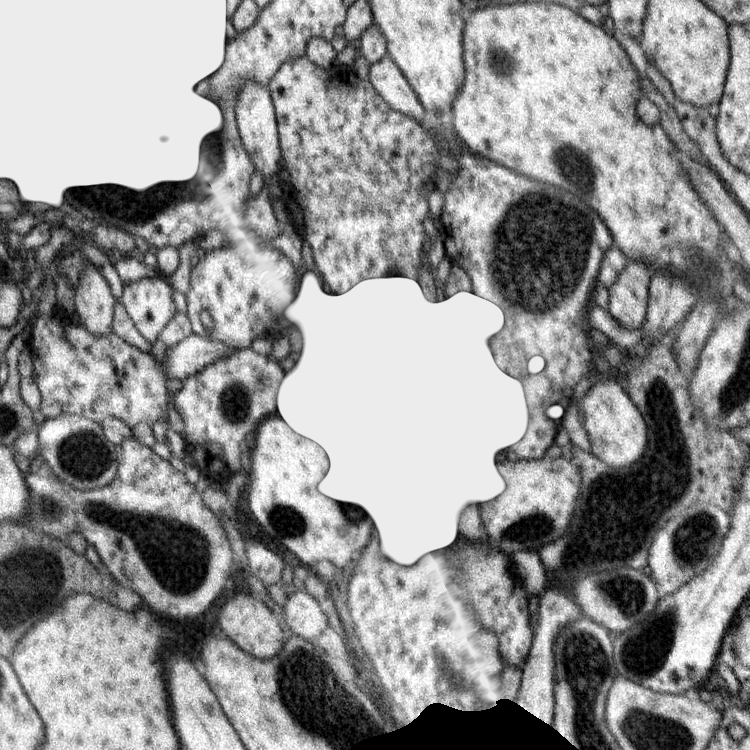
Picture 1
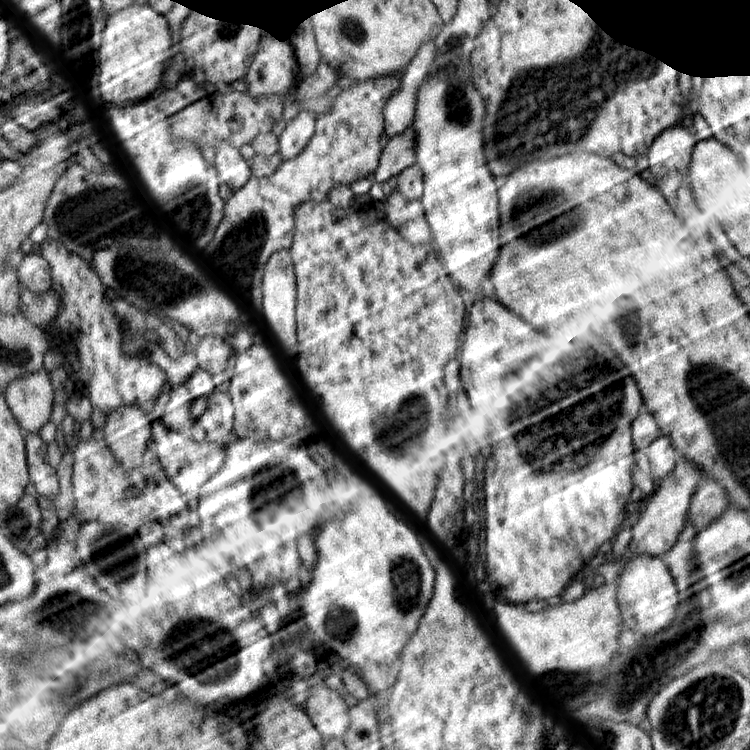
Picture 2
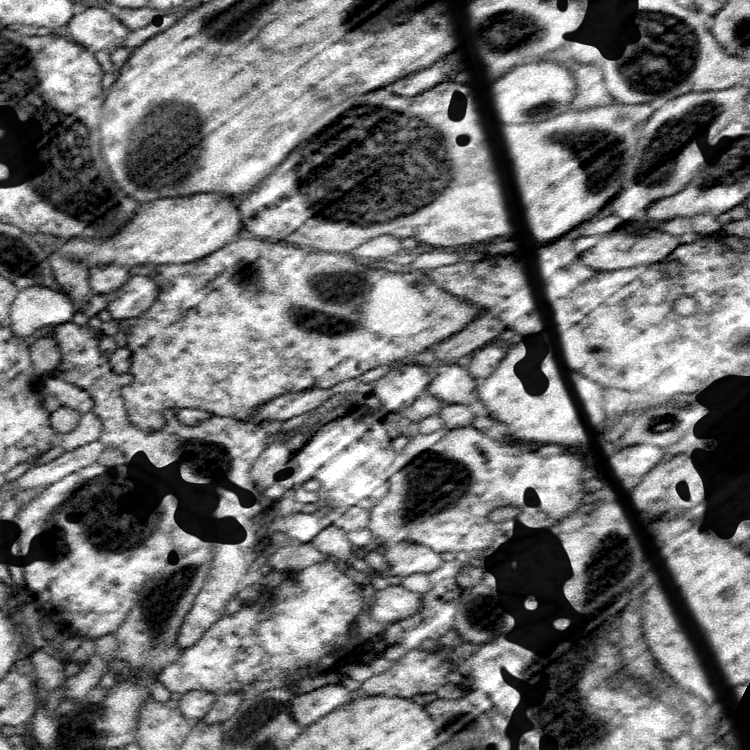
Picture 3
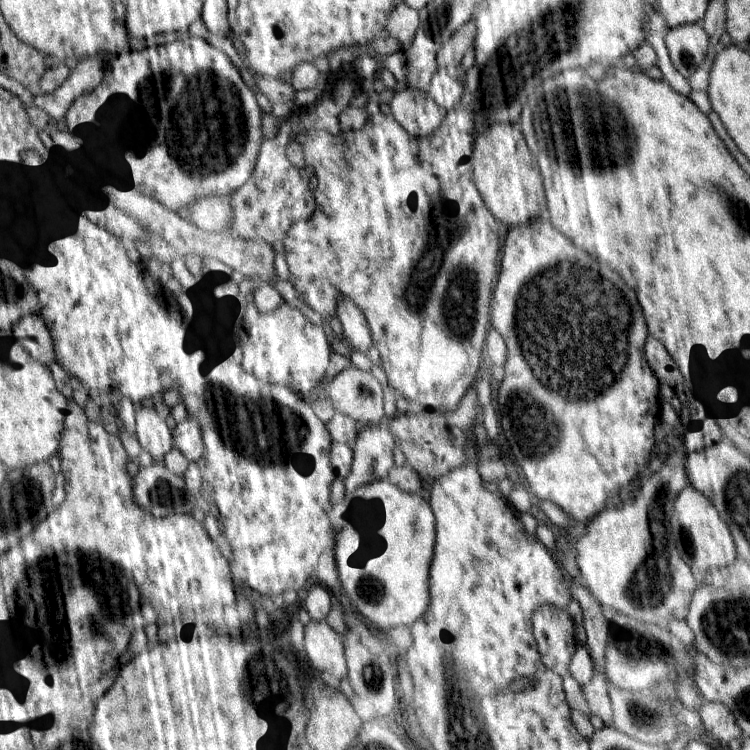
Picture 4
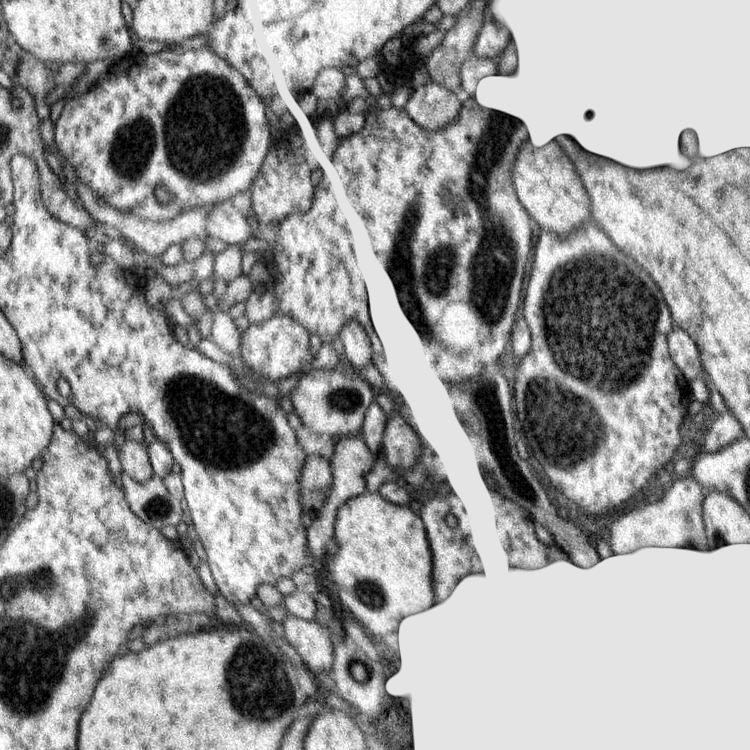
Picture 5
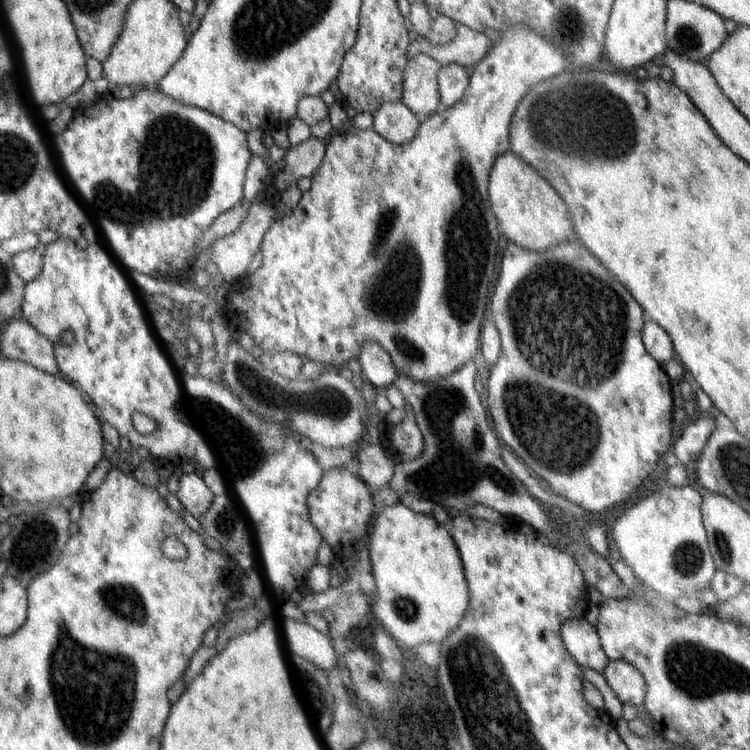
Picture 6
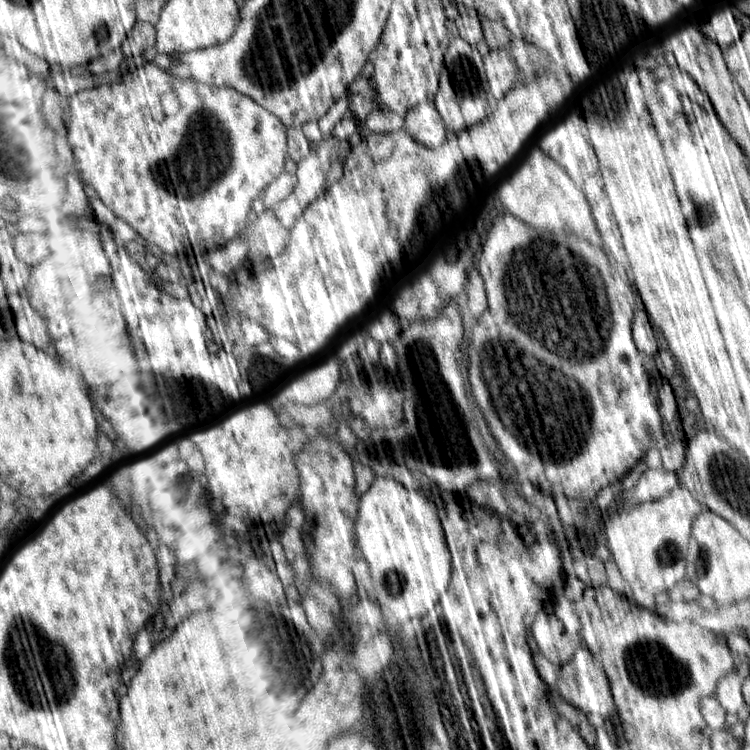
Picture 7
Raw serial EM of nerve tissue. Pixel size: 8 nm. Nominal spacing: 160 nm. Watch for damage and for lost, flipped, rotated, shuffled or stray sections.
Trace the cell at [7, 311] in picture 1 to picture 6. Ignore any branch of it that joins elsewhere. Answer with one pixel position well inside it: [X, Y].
[21, 341]

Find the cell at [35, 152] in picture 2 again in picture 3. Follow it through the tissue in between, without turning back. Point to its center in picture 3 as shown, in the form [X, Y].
[160, 731]

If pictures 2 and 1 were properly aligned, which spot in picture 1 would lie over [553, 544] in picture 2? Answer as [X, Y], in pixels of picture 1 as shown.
[531, 395]

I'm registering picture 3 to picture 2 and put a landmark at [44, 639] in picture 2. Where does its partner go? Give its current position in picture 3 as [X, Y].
[572, 701]

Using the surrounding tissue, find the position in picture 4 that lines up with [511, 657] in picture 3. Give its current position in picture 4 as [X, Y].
[103, 528]

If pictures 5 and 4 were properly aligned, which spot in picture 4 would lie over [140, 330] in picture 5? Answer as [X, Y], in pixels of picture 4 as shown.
[162, 322]

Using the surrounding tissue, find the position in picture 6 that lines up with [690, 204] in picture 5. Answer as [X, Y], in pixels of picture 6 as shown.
[649, 201]

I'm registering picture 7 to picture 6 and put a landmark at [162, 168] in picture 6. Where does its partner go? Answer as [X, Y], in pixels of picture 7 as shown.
[197, 135]

